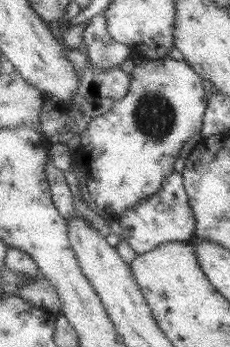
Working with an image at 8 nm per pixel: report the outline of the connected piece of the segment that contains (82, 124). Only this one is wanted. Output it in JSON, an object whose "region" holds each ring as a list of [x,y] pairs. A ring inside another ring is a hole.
{"region":[[[67,48],[67,54],[80,76],[80,88],[77,89],[75,97],[69,102],[69,106],[65,102],[56,101],[51,97],[45,99],[45,106],[42,106],[41,110],[41,123],[43,123],[43,135],[49,143],[65,144],[72,135],[83,134],[88,130],[94,118],[109,113],[118,101],[125,99],[132,85],[132,75],[123,72],[119,67],[104,70],[104,68],[94,66],[90,62],[87,51],[81,48]]]}

